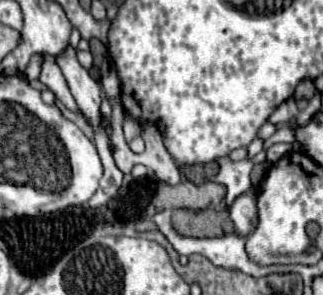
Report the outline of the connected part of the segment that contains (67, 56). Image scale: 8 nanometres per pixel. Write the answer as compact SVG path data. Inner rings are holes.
M68 45L60 55L56 55L54 61L62 69L64 79L68 81L68 87L70 87L80 111L86 115L86 119L92 125L92 129L98 129L98 123L100 123L100 101L102 101L100 85L78 63L76 49L72 45Z

